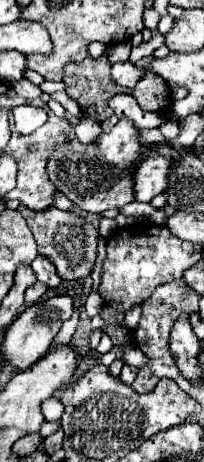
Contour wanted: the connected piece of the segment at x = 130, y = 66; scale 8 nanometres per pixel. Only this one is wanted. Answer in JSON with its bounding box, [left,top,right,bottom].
[112,61,140,89]

